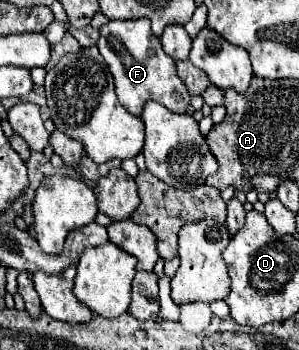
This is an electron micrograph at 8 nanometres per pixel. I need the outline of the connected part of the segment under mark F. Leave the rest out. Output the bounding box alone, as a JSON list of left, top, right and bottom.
[98,19,190,117]

